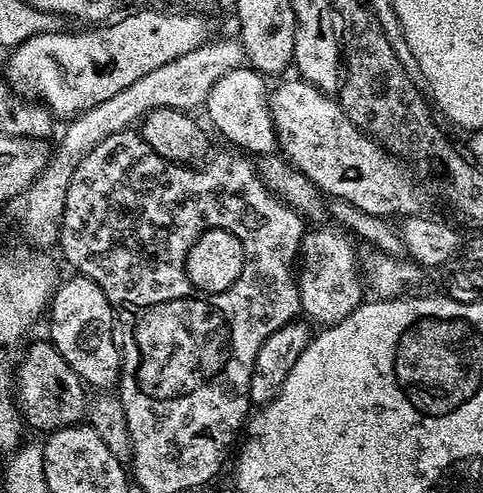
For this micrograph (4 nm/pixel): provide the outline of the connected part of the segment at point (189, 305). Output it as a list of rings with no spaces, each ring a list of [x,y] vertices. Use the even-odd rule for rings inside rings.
[[[166,300],[160,304],[142,306],[134,322],[134,346],[144,346],[144,358],[148,358],[148,354],[160,354],[160,358],[152,358],[152,362],[164,362],[164,378],[172,378],[172,382],[164,382],[164,386],[144,382],[142,392],[151,398],[166,400],[180,398],[180,390],[198,392],[196,370],[212,370],[208,384],[214,384],[218,376],[222,376],[224,366],[230,362],[234,350],[234,346],[230,346],[234,324],[232,320],[226,320],[228,309],[216,308],[212,302],[202,300]],[[168,354],[172,354],[172,358],[168,358]],[[168,362],[172,362],[172,366],[168,366]]]

